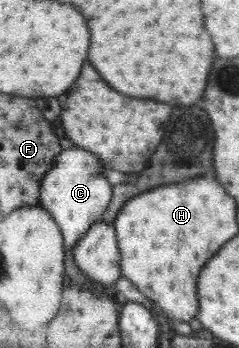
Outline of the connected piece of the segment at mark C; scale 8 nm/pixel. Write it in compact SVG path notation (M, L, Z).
M73 145L57 155L55 165L42 179L39 201L57 222L66 250L73 249L75 242L91 228L91 224L102 217L111 201L112 189L103 174L99 156L91 151Z

